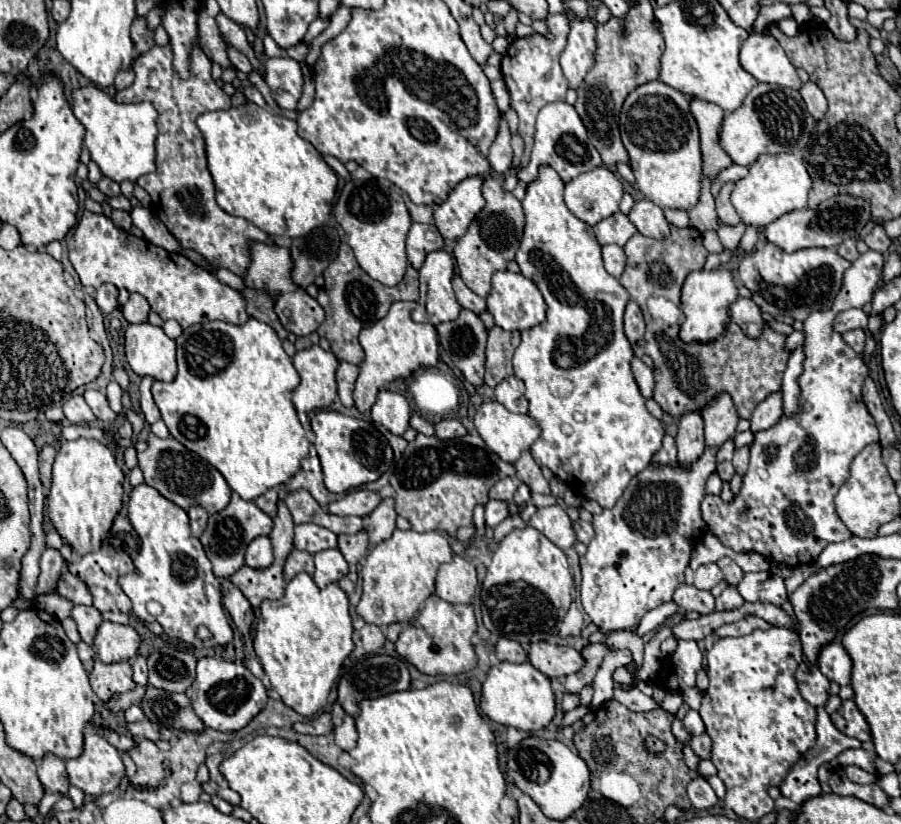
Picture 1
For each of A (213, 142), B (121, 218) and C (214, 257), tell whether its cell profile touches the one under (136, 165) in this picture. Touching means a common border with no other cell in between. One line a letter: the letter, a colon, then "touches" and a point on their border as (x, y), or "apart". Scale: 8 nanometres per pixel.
A: apart
B: apart
C: touches (156, 128)

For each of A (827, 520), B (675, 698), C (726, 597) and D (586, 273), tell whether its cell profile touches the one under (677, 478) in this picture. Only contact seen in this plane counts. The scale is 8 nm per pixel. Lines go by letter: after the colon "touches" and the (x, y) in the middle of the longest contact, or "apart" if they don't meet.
A: touches (701, 514)
B: apart
C: apart
D: touches (626, 486)

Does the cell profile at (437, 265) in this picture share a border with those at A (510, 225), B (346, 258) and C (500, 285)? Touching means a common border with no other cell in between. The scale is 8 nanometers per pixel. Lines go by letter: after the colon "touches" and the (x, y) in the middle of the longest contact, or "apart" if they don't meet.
A: touches (454, 260)
B: touches (419, 285)
C: apart

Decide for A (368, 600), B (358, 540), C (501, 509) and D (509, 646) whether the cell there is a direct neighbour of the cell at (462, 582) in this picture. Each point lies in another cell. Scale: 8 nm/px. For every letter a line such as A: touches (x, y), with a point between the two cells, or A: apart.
A: touches (437, 572)
B: apart
C: apart
D: apart

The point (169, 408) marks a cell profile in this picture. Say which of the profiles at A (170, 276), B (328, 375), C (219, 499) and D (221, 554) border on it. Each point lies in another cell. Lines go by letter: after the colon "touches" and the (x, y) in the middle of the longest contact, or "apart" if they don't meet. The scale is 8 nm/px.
A: touches (218, 320)
B: touches (295, 386)
C: touches (204, 460)
D: touches (240, 496)

